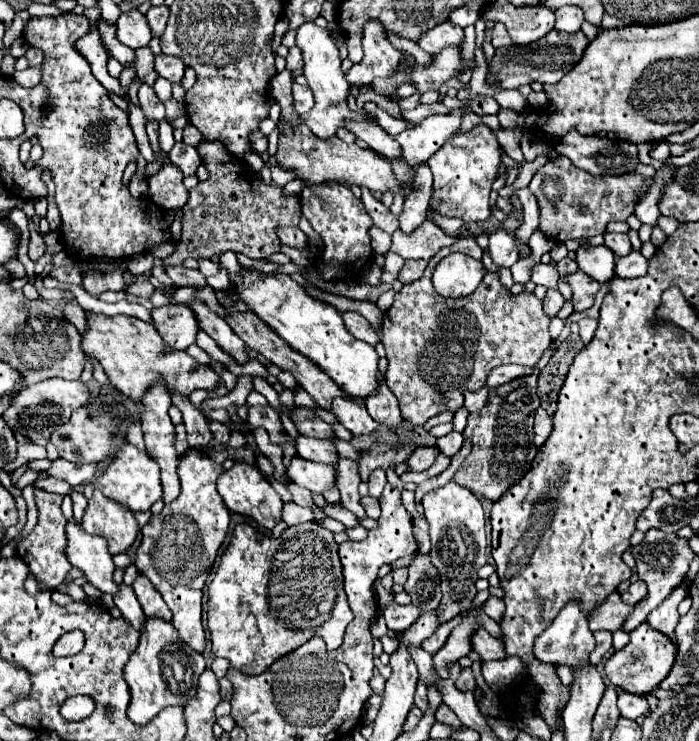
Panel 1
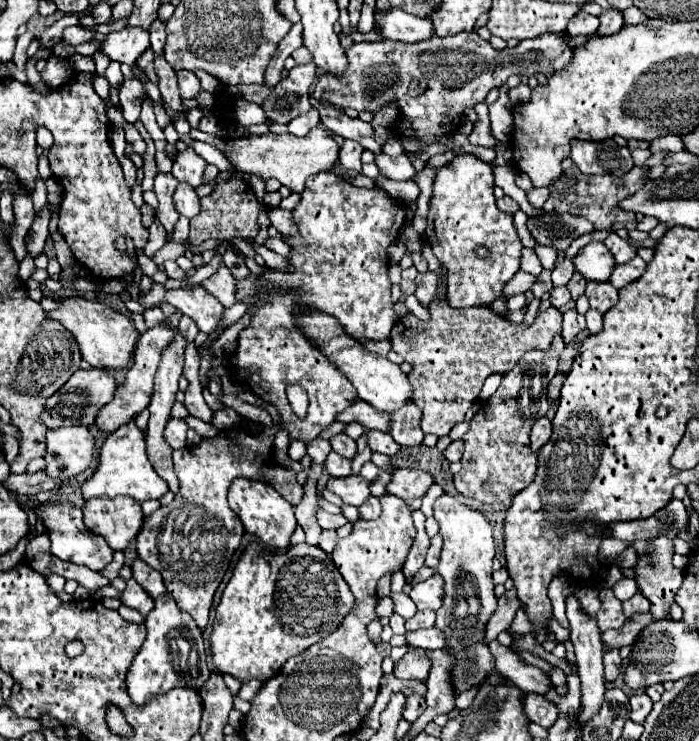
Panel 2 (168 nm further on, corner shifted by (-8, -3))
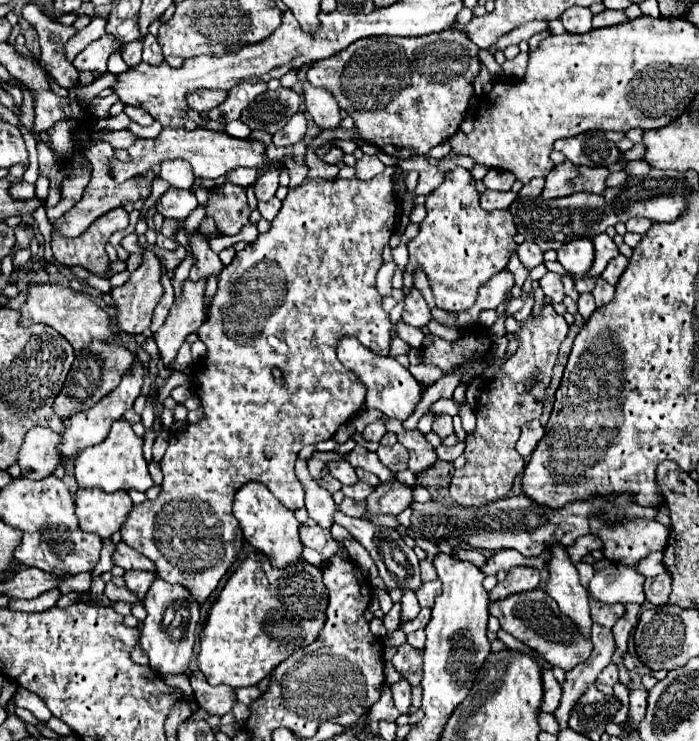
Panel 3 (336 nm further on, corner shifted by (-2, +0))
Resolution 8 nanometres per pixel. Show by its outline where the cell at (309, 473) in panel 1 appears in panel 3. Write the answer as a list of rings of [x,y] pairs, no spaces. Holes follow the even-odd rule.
[[[359,481],[359,483],[351,485],[351,487],[343,487],[341,491],[343,491],[343,493],[345,493],[345,497],[349,497],[349,499],[355,499],[355,501],[365,501],[365,499],[367,499],[367,497],[375,491],[375,487],[373,487],[373,485],[369,485],[369,483]]]

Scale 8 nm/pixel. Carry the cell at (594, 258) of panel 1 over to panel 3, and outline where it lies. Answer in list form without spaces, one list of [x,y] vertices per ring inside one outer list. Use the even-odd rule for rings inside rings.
[[[581,237],[579,241],[571,241],[557,251],[557,261],[571,273],[571,275],[585,275],[591,269],[591,261],[595,251],[591,249],[591,239]]]

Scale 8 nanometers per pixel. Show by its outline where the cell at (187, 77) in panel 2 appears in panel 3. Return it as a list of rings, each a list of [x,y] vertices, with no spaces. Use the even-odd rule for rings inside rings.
[[[201,91],[201,93],[193,93],[187,101],[189,101],[189,107],[195,109],[197,113],[207,113],[211,109],[215,109],[217,105],[221,105],[225,101],[227,93],[225,91]]]

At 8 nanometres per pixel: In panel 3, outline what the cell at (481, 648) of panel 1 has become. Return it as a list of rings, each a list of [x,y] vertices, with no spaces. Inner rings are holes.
[[[551,669],[543,671],[543,685],[545,685],[545,695],[543,695],[543,705],[541,709],[545,713],[555,713],[555,709],[561,703],[561,685],[557,683],[557,679],[553,677]]]

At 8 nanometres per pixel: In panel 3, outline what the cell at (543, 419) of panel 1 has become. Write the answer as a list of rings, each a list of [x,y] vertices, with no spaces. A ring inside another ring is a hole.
[[[531,421],[523,427],[521,437],[517,441],[517,453],[523,457],[529,457],[533,453],[533,449],[537,447],[537,443],[541,441],[541,437],[545,435],[545,429],[539,421]]]

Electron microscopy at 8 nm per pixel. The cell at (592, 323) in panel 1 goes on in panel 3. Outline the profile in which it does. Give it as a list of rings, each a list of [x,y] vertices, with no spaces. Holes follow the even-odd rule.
[[[581,293],[579,295],[579,313],[583,315],[583,319],[587,321],[591,317],[591,313],[595,311],[595,301],[593,301],[593,295],[591,293]]]

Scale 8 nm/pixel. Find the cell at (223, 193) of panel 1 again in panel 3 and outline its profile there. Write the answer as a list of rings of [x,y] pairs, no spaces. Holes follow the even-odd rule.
[[[225,183],[209,191],[209,205],[203,207],[207,217],[213,217],[223,235],[235,235],[249,221],[251,209],[247,205],[245,187]]]

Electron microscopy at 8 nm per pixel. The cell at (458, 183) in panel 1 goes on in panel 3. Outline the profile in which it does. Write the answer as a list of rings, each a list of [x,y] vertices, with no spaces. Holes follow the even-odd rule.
[[[459,167],[447,173],[443,185],[439,185],[427,197],[427,217],[421,223],[419,235],[409,241],[409,263],[405,271],[415,273],[417,267],[425,271],[435,297],[435,305],[439,309],[451,313],[465,311],[475,303],[477,289],[507,267],[511,253],[517,249],[517,245],[513,243],[515,233],[517,229],[513,225],[513,217],[509,211],[485,211],[479,207],[479,193],[475,189],[475,179],[467,169]]]

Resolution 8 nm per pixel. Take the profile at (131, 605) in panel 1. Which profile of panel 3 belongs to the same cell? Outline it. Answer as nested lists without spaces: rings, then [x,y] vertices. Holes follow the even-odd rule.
[[[135,569],[125,571],[125,575],[123,575],[127,587],[129,587],[137,597],[141,597],[141,599],[143,599],[145,593],[149,591],[151,583],[155,581],[155,577],[157,577],[155,571],[135,571]]]

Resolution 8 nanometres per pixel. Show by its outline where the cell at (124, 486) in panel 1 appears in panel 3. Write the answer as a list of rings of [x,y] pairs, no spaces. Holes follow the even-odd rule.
[[[117,419],[111,425],[111,431],[107,439],[99,445],[87,447],[81,451],[75,459],[75,477],[81,487],[101,487],[107,493],[113,491],[127,491],[127,489],[137,489],[137,491],[147,491],[153,487],[151,475],[147,471],[147,463],[143,459],[143,437],[137,437],[131,429],[131,425],[125,419]]]

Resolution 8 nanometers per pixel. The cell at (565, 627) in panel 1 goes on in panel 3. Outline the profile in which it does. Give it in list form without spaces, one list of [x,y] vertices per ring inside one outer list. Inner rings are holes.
[[[611,565],[595,573],[589,589],[597,601],[603,603],[643,603],[645,577],[627,565]]]

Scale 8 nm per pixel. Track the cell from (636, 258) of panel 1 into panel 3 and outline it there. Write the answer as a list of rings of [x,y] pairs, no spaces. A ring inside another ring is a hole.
[[[617,255],[615,259],[611,259],[611,261],[609,261],[609,265],[607,265],[607,269],[603,271],[603,275],[601,275],[601,277],[603,277],[603,279],[609,283],[609,285],[615,285],[615,283],[619,281],[621,273],[625,271],[627,263],[629,263],[629,259],[627,259],[627,257]]]

